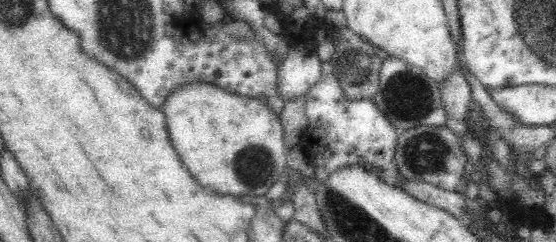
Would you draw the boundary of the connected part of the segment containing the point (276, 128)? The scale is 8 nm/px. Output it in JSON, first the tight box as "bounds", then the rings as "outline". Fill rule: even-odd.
{"bounds":[160,82,288,197],"outline":[[[187,82],[187,84],[179,84],[175,88],[171,88],[171,94],[167,94],[167,98],[163,100],[163,105],[160,107],[165,115],[165,127],[167,127],[167,133],[169,133],[169,140],[172,147],[178,152],[180,161],[185,165],[191,176],[201,185],[209,190],[210,194],[216,195],[231,195],[234,197],[241,197],[243,195],[251,196],[263,196],[277,180],[279,180],[281,174],[285,170],[285,164],[287,164],[288,147],[284,141],[284,132],[282,124],[280,123],[280,116],[271,110],[269,105],[261,103],[259,99],[251,98],[249,96],[239,96],[233,92],[229,92],[216,84],[210,82]]]}

